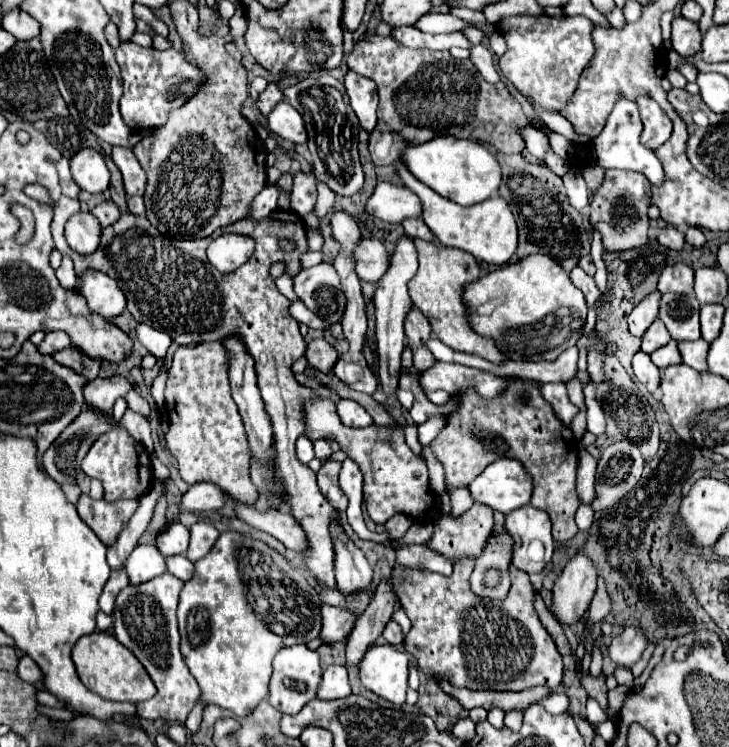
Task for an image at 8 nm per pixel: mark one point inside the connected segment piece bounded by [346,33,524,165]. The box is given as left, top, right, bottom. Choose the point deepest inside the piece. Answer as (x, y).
(423, 94)

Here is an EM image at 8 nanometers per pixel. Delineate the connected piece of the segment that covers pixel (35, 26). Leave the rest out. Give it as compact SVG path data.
M12 9L4 15L2 27L8 33L12 33L16 39L34 39L40 35L40 23L28 13L18 11L18 9Z

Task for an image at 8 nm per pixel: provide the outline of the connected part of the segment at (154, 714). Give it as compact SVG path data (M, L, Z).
M162 573L160 577L140 583L138 587L134 585L124 587L118 593L116 607L114 607L116 639L136 655L136 659L146 667L148 675L152 677L158 689L158 693L152 699L136 703L136 715L150 721L164 719L180 725L184 725L190 709L194 707L200 695L200 687L192 679L190 669L186 667L180 653L176 605L178 605L178 593L182 587L184 583L178 577L170 573Z

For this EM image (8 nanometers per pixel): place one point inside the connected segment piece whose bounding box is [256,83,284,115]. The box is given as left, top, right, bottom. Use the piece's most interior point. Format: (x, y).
(271, 96)

